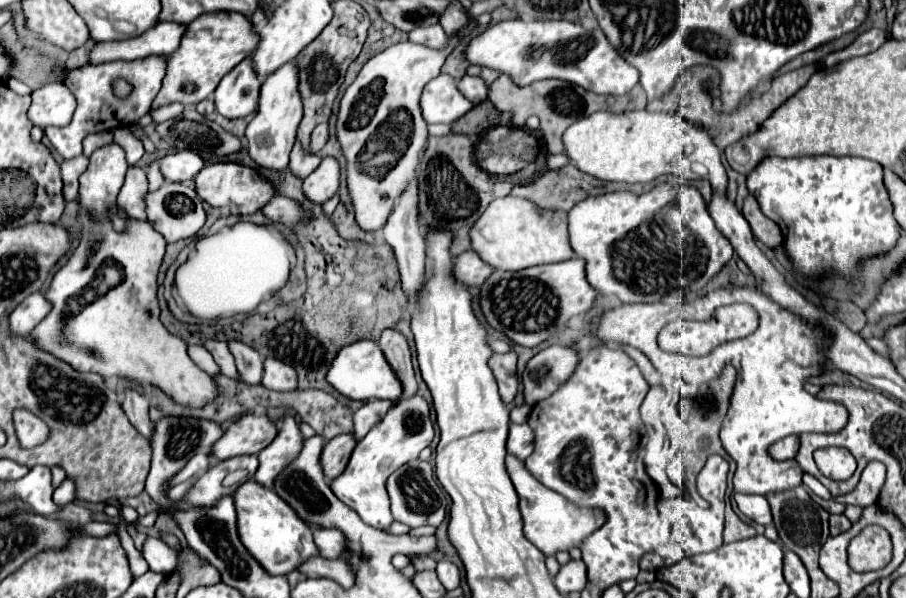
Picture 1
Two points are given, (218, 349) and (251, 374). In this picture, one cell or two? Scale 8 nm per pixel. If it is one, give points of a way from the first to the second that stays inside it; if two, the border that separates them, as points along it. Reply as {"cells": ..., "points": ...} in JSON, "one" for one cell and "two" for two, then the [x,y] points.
{"cells":"two","points":[[228,341],[228,347],[231,351],[231,354],[233,355],[239,379]]}

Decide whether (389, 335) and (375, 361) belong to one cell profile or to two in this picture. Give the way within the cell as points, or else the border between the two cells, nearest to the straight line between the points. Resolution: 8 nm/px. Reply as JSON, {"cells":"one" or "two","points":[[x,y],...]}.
{"cells":"two","points":[[378,341],[382,353],[385,354],[386,361],[389,362],[393,367],[394,373],[401,379],[402,397]]}

